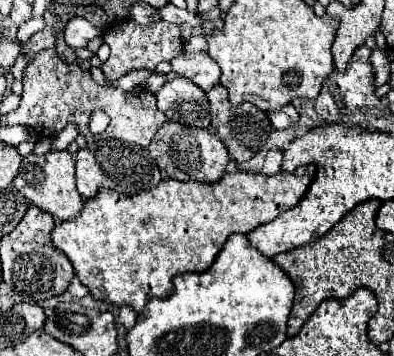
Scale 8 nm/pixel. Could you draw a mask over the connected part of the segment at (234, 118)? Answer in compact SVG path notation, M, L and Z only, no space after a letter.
M218 83L214 85L208 93L208 103L210 103L210 117L212 117L212 131L220 137L220 141L224 141L224 145L228 147L230 159L236 163L248 161L252 159L266 143L272 127L270 127L270 119L264 111L256 109L252 103L242 103L242 105L232 105L228 101L228 91Z

